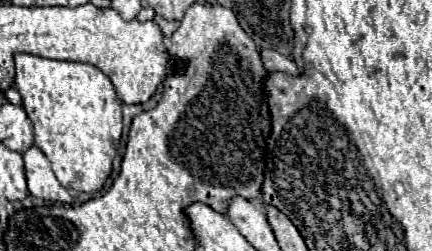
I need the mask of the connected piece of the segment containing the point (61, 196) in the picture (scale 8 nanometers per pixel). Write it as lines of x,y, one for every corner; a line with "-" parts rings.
31,146
23,154
23,160
25,160
25,176
31,196
43,198
47,202
59,202
59,204
73,202
71,194
55,178
51,170
51,162
37,146

